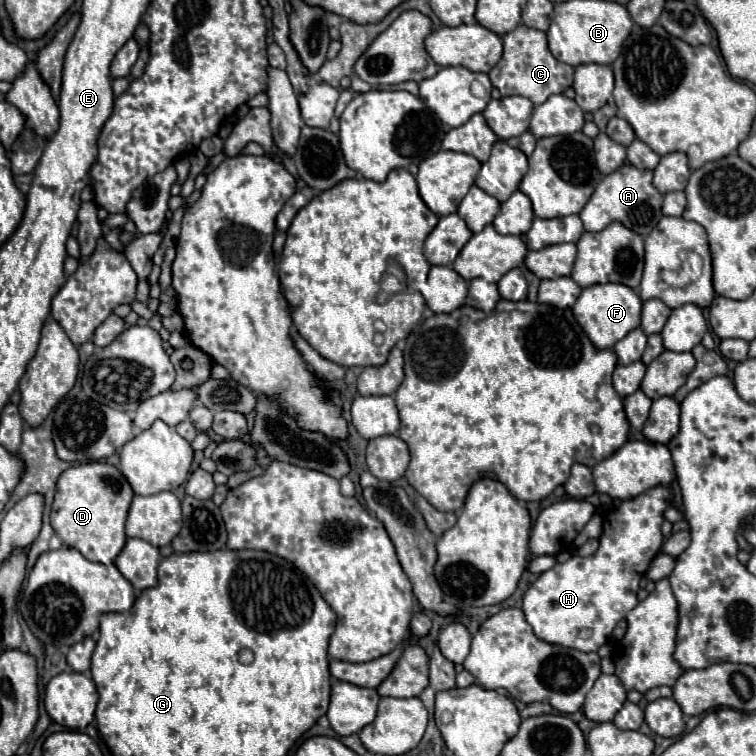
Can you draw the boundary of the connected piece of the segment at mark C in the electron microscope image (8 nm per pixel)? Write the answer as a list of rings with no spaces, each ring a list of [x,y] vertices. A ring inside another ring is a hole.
[[[519,25],[511,33],[503,35],[503,57],[501,61],[489,71],[489,79],[493,87],[501,91],[501,95],[521,95],[531,99],[535,105],[541,105],[547,101],[549,95],[563,93],[573,83],[573,67],[569,67],[563,61],[557,61],[549,47],[547,47],[547,35],[539,29],[531,29],[527,25]]]

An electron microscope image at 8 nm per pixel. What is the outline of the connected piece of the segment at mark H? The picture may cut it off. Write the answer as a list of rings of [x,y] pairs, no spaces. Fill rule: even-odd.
[[[655,485],[633,499],[619,501],[613,509],[605,513],[605,519],[603,519],[605,529],[599,539],[599,549],[591,557],[573,555],[569,561],[557,563],[553,569],[539,575],[539,579],[523,595],[523,611],[525,611],[527,623],[533,627],[539,639],[547,643],[563,645],[563,647],[573,647],[579,651],[597,651],[601,645],[609,641],[615,625],[621,619],[625,619],[625,615],[637,605],[639,581],[663,545],[663,535],[661,535],[661,523],[665,521],[663,513],[673,505],[673,497],[675,495],[671,487]],[[583,627],[591,629],[591,635],[587,639],[579,635]]]

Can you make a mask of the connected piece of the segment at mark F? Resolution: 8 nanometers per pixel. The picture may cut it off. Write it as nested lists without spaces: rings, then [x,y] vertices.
[[[621,283],[591,285],[591,287],[581,291],[577,303],[573,305],[573,315],[595,347],[613,349],[619,339],[623,339],[629,331],[639,327],[641,299],[631,287],[621,285]]]

